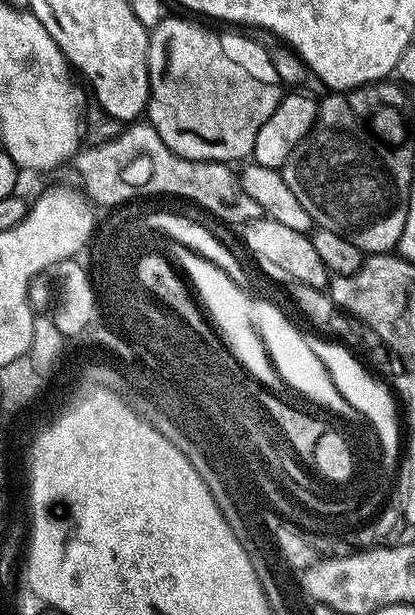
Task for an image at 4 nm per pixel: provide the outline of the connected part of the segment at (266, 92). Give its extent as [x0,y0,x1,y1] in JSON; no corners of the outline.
[146,16,284,164]

